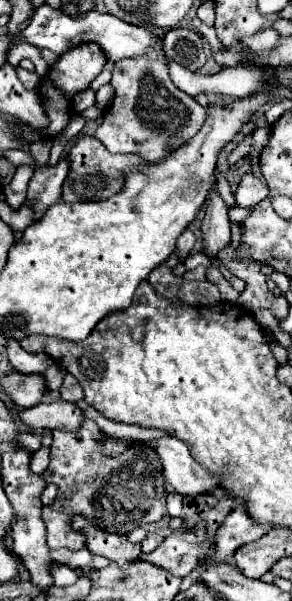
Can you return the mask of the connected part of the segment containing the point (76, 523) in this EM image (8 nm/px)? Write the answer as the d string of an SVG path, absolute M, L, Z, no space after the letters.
M72 517L72 529L80 529L88 541L86 549L94 555L104 555L106 559L114 561L122 569L132 565L134 561L140 559L140 545L130 543L124 535L116 533L100 533L96 525L88 525L84 517Z

